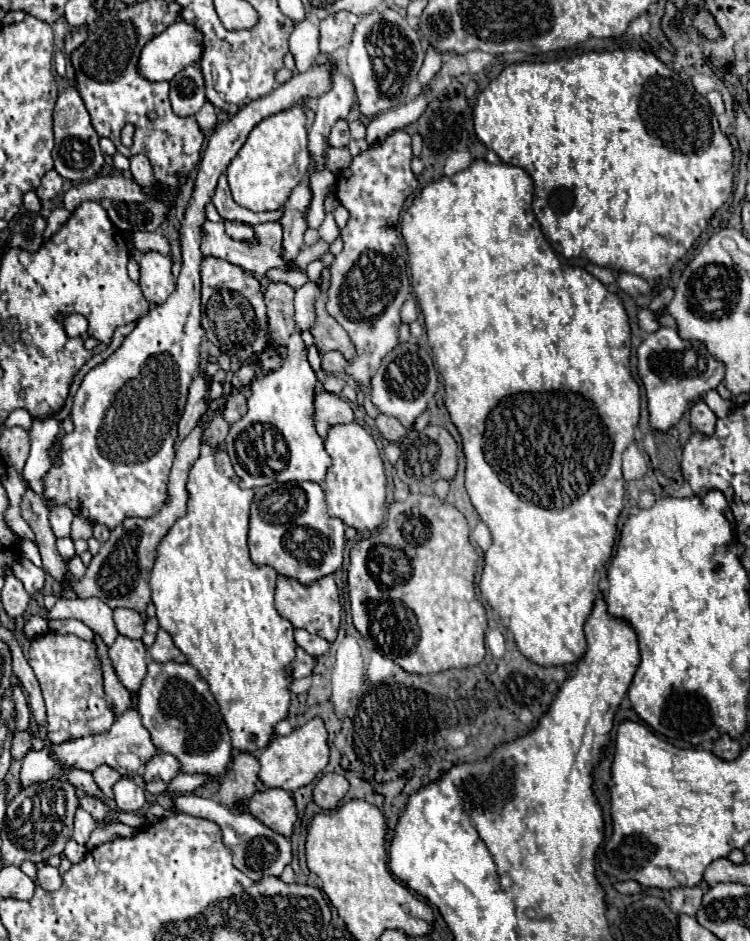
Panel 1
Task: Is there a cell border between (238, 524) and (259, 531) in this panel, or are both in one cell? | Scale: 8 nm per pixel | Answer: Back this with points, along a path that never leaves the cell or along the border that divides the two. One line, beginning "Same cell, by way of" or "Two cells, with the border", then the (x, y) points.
Two cells, with the border (255, 489), (255, 496), (249, 513), (247, 541), (249, 555), (256, 566), (272, 567), (279, 576)

